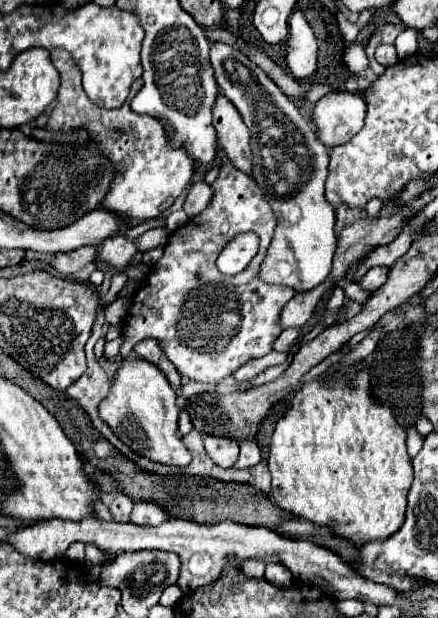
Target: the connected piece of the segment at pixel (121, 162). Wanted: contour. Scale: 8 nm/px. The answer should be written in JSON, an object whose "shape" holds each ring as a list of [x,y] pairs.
{"shape":[[[52,50],[50,56],[56,70],[60,72],[60,88],[56,106],[48,120],[48,128],[70,130],[86,126],[90,130],[90,136],[102,146],[104,154],[112,160],[112,164],[116,164],[116,176],[104,198],[104,208],[134,220],[148,220],[166,212],[190,184],[196,170],[194,158],[186,152],[184,146],[174,148],[170,144],[164,120],[134,112],[130,108],[130,98],[114,110],[106,110],[92,104],[82,88],[80,70],[76,68],[74,60],[62,50]]]}

